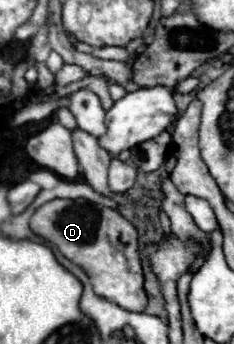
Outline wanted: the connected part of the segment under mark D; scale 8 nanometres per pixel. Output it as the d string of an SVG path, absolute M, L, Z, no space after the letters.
M56 198L56 200L50 200L44 206L40 206L30 220L32 220L30 228L36 236L54 244L70 262L74 262L88 274L90 284L98 296L102 296L130 312L142 312L146 308L148 300L146 300L146 292L144 292L144 276L142 276L142 264L140 264L140 256L138 256L136 230L118 210L102 206L102 204L92 204L82 198L80 200Z

